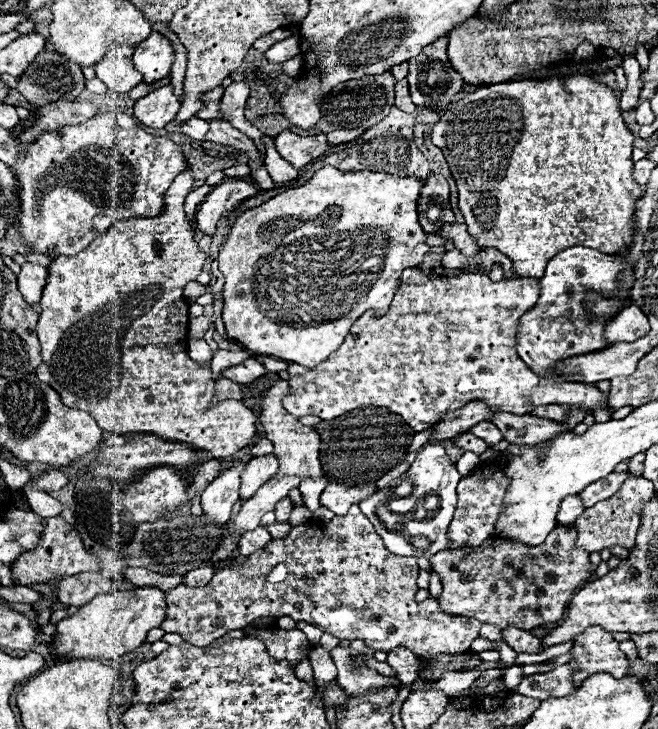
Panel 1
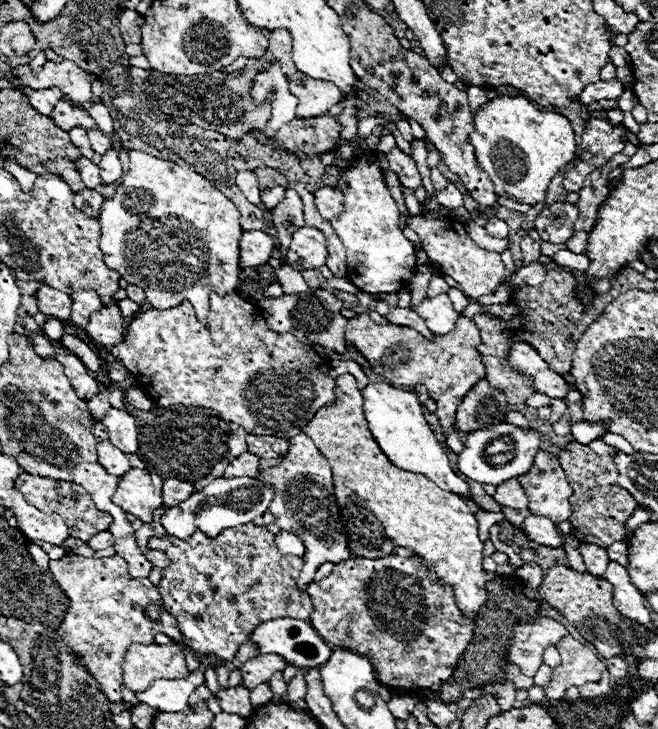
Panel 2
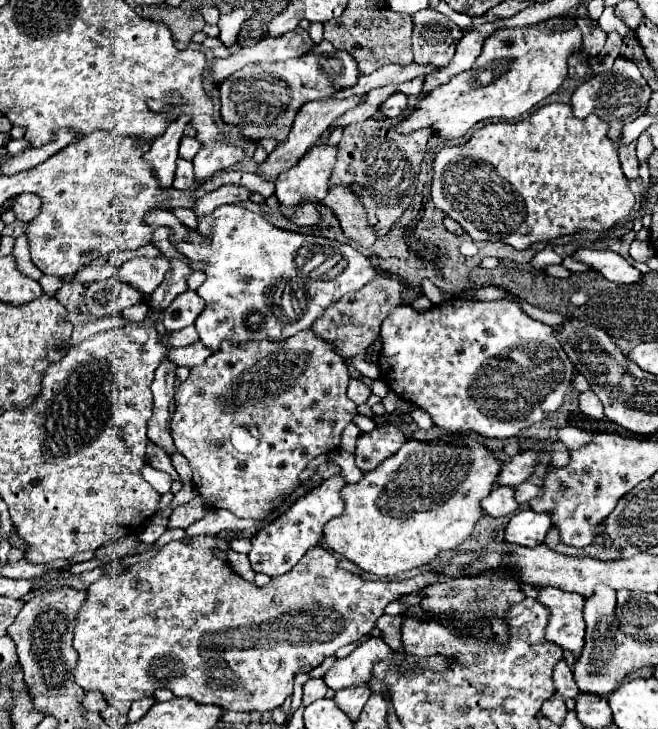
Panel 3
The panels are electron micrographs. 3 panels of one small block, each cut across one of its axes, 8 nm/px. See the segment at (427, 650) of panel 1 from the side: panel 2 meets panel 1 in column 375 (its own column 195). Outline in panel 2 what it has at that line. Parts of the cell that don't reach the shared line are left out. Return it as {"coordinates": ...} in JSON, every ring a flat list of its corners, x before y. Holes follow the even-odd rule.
{"coordinates":[[248,522,238,528,224,528,216,538,210,538,204,532,196,530,186,540,172,538,172,536,162,540,152,538,148,546,160,548,170,556,170,566,162,570,162,580,158,584,158,590,160,596,164,598,164,608,172,612,172,616,176,616,182,636,190,640,186,644,190,644,196,652,202,654,210,652,220,658,226,658,226,664,216,668,218,682,222,688,226,688,228,676,234,668,242,668,244,662,256,656,256,648,248,644,248,636,252,634,252,628,256,628,256,624,280,616,300,616,308,620,312,614,312,598,296,584,304,560,296,556,280,554,274,542,274,534,268,532,266,526,256,526,254,522]]}

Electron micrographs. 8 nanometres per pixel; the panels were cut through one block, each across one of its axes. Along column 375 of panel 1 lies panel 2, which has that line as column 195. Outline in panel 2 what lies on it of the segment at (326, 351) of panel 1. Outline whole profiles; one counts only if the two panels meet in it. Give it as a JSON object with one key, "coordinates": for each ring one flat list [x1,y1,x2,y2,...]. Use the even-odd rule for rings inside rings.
{"coordinates":[[130,150,128,154,130,154,130,170,128,170,128,174,124,176,124,180,120,182,120,186,116,188,114,198,106,200,106,202,102,204,102,212,100,212,100,226,102,226,100,248,102,248,104,262,106,262,108,268,116,270,128,284,134,284,134,286,142,288,144,294,146,294,146,302,152,304,152,308,156,308,156,310,168,310,168,308,174,308,174,306,182,304,184,300,188,300,188,302,194,306,198,318,206,324,206,318,208,318,208,312,210,312,210,302,208,302,208,300,210,300,210,294,212,294,212,292,216,292,216,294,220,294,220,296,226,296,226,294,238,292,238,286,240,286,242,282,246,282,246,280,248,280,248,282,258,282,258,274,260,274,258,268,246,268,246,270,240,268,240,238,242,238,240,212,238,212,238,208,236,208,218,188,212,186,212,182,208,182,204,176,200,176,200,174,194,172,192,168,188,168,188,166,178,166,178,164,174,164,174,162,170,162,170,160,160,160,160,158,156,158,156,156,152,156,152,154,146,154,146,152,142,152,142,150]]}

